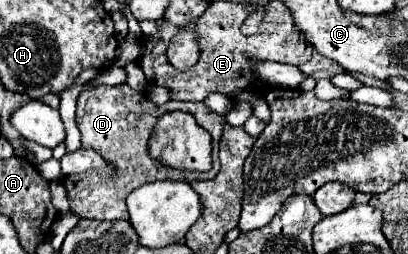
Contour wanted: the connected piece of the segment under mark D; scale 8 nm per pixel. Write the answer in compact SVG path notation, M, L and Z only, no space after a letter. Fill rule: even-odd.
M129 84L119 86L99 86L93 90L85 90L77 98L77 116L79 116L79 132L81 132L81 144L83 148L91 148L99 152L103 158L111 160L117 166L117 176L113 180L103 182L95 174L83 174L83 176L67 176L61 180L63 188L67 190L67 200L71 204L71 212L79 218L97 218L97 220L127 220L127 206L125 198L129 192L139 188L145 182L159 180L163 172L163 180L211 180L219 172L219 138L223 128L227 126L227 118L209 110L203 102L179 102L169 100L167 104L159 106L149 100L145 92L135 92ZM173 110L185 110L191 112L197 122L211 134L213 138L213 170L211 172L185 172L185 170L173 170L173 168L161 168L159 162L151 160L147 152L147 140L151 134L151 126L155 124L155 118L165 112Z

